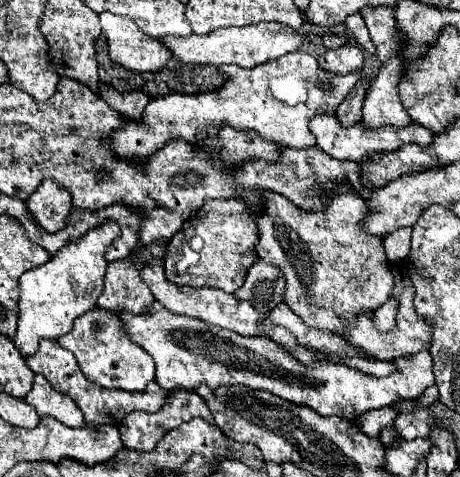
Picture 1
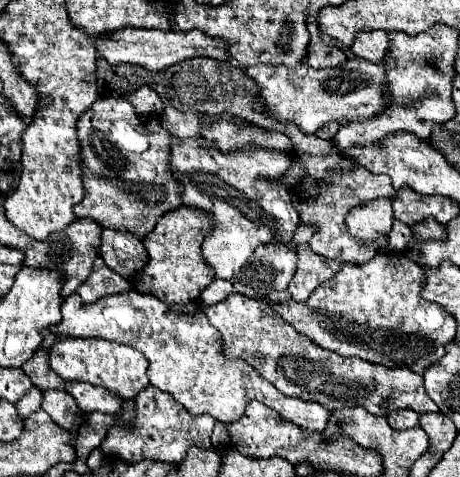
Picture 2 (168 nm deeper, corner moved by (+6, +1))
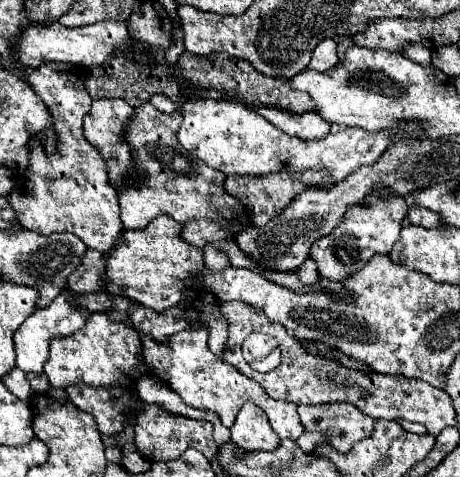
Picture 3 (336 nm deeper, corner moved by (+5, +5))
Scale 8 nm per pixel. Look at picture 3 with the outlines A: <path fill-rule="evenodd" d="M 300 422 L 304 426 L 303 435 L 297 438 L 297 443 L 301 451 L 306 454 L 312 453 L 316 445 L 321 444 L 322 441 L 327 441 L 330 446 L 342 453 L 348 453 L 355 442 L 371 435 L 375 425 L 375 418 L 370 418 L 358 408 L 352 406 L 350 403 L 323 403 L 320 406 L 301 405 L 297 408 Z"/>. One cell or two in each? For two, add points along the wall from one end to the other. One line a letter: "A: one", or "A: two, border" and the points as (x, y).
A: one

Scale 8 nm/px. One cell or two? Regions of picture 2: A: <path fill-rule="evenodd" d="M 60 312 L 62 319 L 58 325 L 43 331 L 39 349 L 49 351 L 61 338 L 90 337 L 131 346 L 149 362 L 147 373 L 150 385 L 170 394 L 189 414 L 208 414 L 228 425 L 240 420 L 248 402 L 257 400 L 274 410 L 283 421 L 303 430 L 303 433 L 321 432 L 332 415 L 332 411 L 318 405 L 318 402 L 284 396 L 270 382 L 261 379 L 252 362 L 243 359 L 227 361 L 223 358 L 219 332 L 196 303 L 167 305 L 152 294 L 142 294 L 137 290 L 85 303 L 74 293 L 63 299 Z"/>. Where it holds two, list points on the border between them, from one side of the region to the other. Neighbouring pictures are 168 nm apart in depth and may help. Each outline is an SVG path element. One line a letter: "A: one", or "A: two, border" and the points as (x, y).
A: one

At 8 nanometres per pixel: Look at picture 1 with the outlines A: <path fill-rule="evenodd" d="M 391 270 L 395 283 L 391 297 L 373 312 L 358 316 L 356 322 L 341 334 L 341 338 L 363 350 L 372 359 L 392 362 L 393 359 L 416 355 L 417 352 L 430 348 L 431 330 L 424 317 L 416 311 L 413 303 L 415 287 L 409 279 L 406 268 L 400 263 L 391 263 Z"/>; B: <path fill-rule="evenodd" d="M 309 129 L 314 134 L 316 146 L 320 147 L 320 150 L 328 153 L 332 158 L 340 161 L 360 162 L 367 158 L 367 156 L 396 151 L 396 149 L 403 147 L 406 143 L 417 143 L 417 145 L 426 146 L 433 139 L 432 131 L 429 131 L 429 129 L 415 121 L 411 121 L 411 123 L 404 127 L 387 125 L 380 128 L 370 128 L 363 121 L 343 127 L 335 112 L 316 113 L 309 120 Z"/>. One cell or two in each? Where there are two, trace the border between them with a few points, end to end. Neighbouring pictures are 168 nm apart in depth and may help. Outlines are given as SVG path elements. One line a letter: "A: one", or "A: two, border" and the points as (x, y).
A: two, border (391, 296), (399, 303), (396, 325), (392, 330), (379, 332), (371, 323), (372, 312)
B: one

